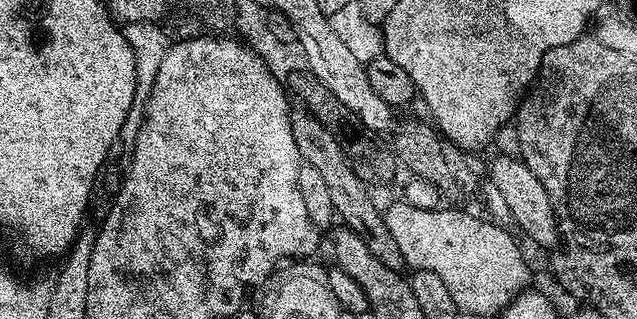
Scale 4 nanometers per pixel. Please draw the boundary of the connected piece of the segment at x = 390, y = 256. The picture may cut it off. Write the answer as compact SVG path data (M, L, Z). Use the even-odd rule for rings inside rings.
M297 109L291 112L292 133L294 135L294 145L298 145L298 153L301 160L307 166L318 169L318 174L326 181L326 186L330 188L330 201L333 212L338 216L347 230L354 232L358 237L362 237L362 245L370 249L386 269L394 269L398 272L405 270L406 264L402 257L402 252L398 250L398 245L394 242L394 237L390 237L390 229L386 229L384 216L381 208L376 208L376 203L372 200L372 195L367 191L365 180L358 178L354 169L346 161L334 133L326 129L314 116Z

